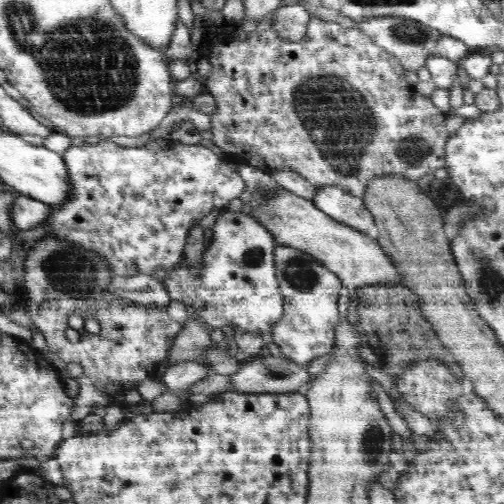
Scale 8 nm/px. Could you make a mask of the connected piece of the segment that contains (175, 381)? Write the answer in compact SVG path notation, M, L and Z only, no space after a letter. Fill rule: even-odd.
M198 360L176 362L161 369L158 378L174 392L175 389L188 389L208 376L206 365Z

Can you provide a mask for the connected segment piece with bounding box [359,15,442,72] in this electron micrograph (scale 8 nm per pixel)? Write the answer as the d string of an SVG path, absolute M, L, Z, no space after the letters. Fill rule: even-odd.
M384 16L381 18L372 18L368 21L359 23L360 30L366 34L372 41L381 48L384 48L389 54L392 54L405 70L417 71L420 66L424 66L427 59L436 49L437 43L440 41L442 34L425 26L420 22L412 21L408 18L394 16Z

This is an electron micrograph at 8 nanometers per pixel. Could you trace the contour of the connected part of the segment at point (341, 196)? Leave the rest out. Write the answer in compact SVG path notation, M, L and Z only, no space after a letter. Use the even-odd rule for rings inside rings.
M320 186L312 198L314 205L328 216L377 239L379 230L362 198L339 186Z

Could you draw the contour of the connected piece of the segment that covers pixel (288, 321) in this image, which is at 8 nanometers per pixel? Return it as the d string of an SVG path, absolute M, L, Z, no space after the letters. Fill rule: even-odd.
M275 246L275 275L283 297L283 315L271 328L271 336L286 358L306 369L314 358L333 352L335 328L340 321L338 298L345 287L312 255L290 246Z

